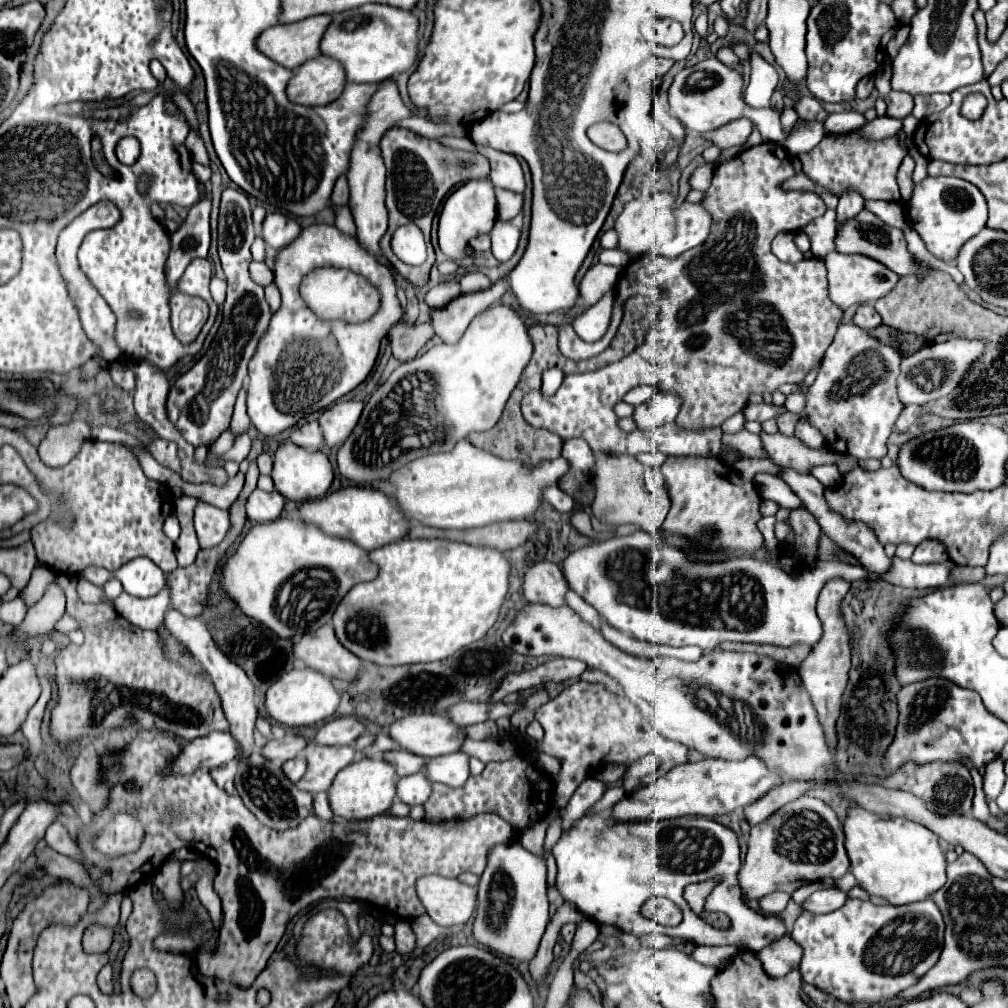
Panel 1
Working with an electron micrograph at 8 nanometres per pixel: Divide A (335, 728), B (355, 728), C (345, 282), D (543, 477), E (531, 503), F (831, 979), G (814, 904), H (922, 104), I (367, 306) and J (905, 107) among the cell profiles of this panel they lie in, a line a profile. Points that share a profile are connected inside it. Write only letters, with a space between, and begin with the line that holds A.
A B
C I
D E
F
G
H
J

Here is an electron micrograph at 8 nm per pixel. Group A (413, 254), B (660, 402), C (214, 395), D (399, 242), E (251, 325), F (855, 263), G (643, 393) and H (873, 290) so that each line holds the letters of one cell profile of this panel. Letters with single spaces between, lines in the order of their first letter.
A D
B
C E
F H
G

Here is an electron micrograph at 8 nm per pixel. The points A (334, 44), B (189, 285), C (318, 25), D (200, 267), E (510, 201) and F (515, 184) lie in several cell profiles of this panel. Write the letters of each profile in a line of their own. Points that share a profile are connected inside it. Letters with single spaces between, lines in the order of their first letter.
A
B D
C
E
F

